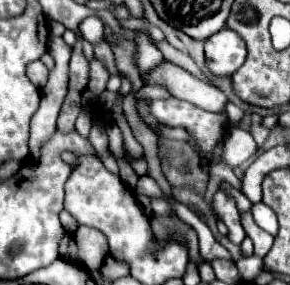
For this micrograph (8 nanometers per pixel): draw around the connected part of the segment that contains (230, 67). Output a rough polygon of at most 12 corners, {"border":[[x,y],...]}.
{"border":[[224,27],[206,43],[214,75],[232,75],[246,61],[246,43]]}

